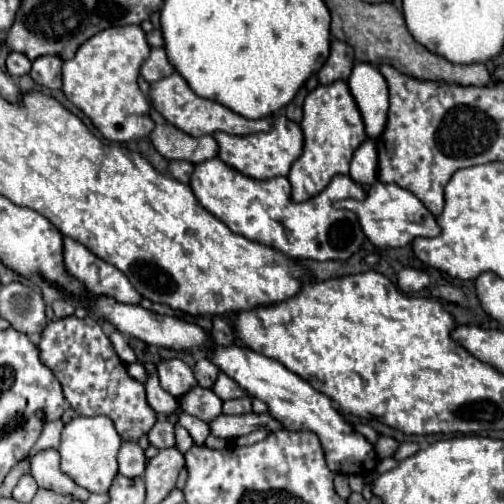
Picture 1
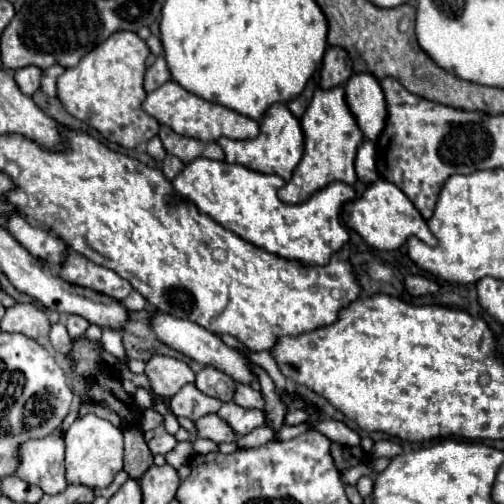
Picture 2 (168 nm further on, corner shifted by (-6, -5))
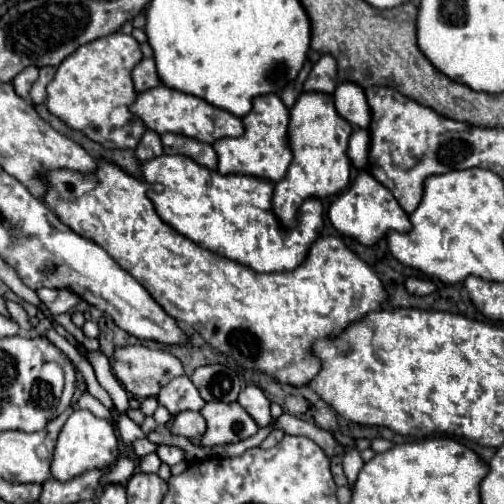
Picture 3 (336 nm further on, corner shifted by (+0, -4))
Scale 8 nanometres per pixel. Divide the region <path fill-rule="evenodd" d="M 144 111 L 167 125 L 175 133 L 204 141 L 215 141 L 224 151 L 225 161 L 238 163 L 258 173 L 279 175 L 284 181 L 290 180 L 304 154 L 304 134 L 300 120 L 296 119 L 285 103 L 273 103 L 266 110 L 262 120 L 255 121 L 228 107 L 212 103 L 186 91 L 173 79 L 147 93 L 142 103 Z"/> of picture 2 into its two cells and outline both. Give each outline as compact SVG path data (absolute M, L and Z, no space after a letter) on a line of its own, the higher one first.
M171 78L167 83L156 88L155 91L147 93L142 108L150 117L157 119L161 125L172 128L175 133L179 133L183 137L204 141L204 143L217 142L219 137L235 140L255 139L260 133L260 121L249 119L249 117L240 115L228 107L197 97Z
M273 103L266 110L260 124L260 133L255 139L235 140L219 137L217 142L224 151L225 161L238 163L258 173L279 175L290 180L304 154L304 134L300 120L296 119L285 103Z

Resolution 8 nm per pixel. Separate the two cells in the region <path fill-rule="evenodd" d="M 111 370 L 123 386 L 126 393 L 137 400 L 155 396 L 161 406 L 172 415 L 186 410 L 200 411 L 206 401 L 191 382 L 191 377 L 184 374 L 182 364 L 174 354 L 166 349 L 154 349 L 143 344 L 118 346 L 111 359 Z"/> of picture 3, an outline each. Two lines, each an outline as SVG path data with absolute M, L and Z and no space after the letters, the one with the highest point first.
M143 344L118 346L114 349L111 370L123 390L137 400L158 396L159 390L166 386L170 379L184 373L180 360L169 350L154 349Z
M184 373L170 379L170 382L167 382L155 397L172 415L186 410L200 411L206 404L194 383L191 382L191 377Z

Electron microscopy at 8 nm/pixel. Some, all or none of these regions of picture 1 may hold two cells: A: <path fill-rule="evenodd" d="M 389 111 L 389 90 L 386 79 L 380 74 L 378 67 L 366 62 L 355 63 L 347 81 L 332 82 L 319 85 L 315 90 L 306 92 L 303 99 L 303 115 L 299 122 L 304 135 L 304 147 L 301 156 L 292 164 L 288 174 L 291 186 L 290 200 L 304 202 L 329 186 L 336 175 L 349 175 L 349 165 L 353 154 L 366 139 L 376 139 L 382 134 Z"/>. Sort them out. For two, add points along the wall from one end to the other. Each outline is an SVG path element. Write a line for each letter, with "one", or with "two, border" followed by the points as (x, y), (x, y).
A: two, border (347, 81), (347, 87), (359, 110), (365, 134), (368, 138)

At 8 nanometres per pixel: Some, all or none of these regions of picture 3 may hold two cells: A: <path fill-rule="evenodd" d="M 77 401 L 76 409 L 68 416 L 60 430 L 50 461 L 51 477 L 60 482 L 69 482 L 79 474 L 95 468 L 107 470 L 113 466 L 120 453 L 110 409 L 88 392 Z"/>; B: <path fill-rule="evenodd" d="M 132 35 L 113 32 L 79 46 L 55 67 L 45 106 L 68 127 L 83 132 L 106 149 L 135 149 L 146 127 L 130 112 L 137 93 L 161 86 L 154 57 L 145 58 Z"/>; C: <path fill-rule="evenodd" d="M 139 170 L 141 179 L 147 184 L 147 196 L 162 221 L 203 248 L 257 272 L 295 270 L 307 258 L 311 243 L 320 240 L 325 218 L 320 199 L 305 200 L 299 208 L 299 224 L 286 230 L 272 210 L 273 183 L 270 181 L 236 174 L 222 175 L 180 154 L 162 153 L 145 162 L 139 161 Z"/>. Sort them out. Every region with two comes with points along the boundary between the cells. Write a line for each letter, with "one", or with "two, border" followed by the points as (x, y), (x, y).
A: two, border (76, 408), (89, 409), (96, 416), (106, 419), (111, 423)
B: two, border (143, 57), (131, 69), (132, 85), (137, 92)
C: one

